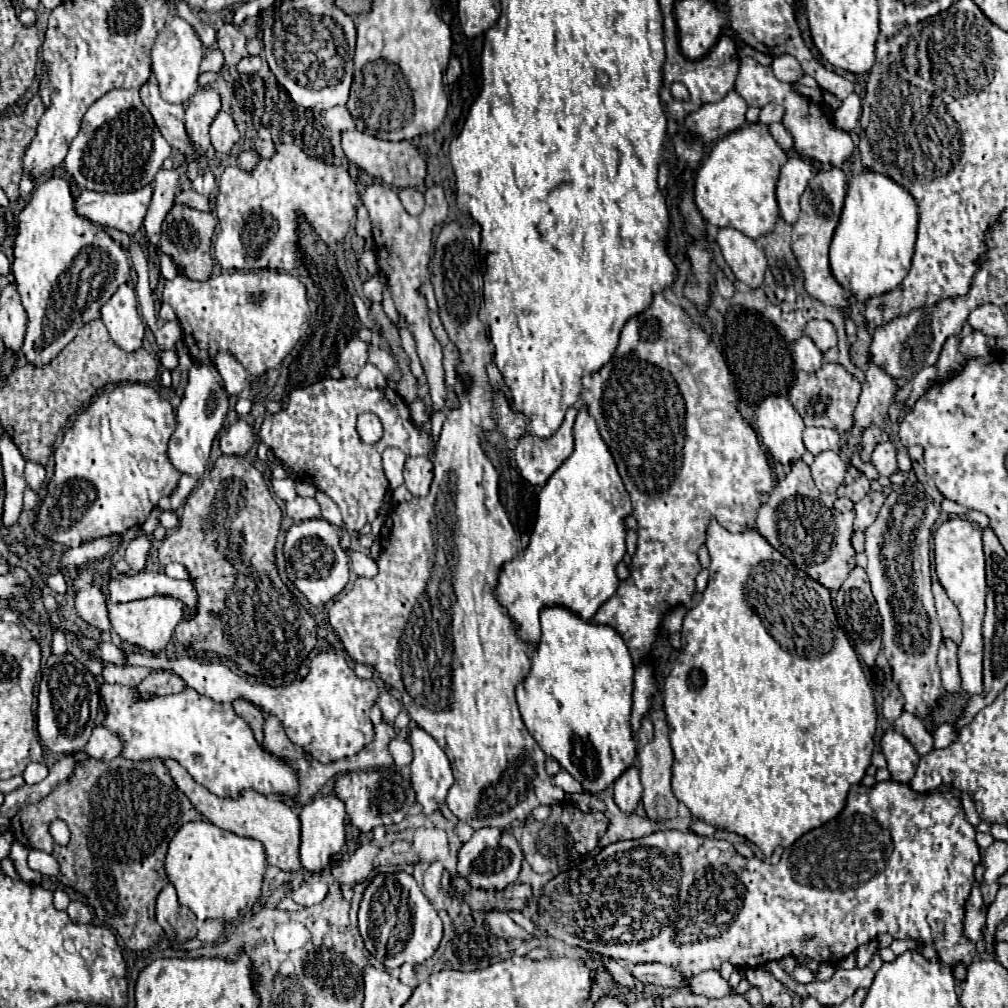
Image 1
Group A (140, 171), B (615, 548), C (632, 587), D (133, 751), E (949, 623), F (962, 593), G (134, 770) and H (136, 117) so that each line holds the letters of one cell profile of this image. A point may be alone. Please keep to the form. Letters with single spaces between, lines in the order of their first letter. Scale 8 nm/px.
A H
B
C
D
E
F
G

